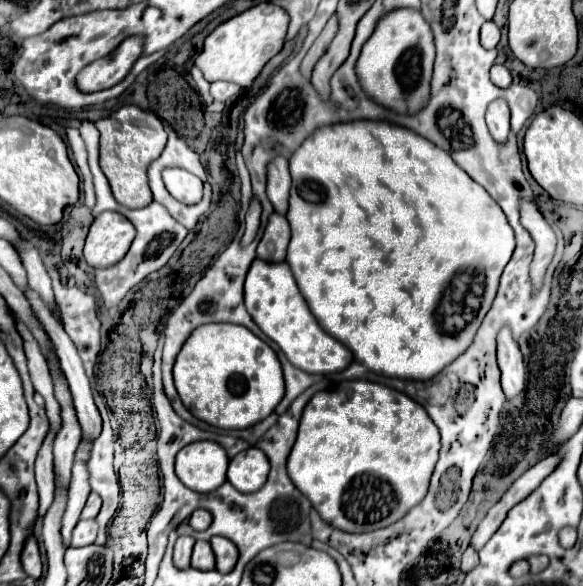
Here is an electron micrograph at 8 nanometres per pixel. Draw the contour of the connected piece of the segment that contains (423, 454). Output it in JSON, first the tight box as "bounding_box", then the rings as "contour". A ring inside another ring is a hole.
{"bounding_box":[288,380,440,532],"contour":[[[346,380],[332,392],[314,394],[304,408],[298,440],[288,456],[288,476],[324,522],[344,532],[372,532],[398,522],[424,498],[438,462],[438,450],[440,434],[420,404],[382,384]]]}

